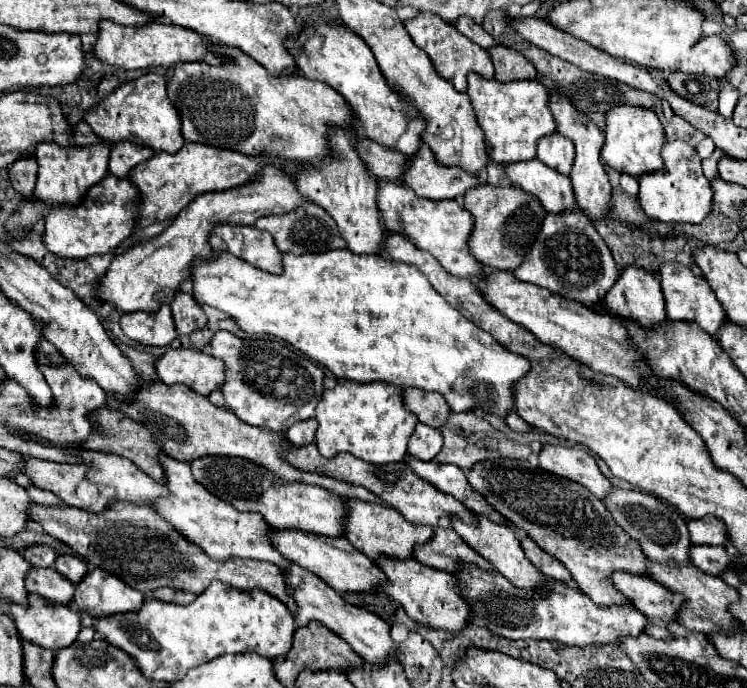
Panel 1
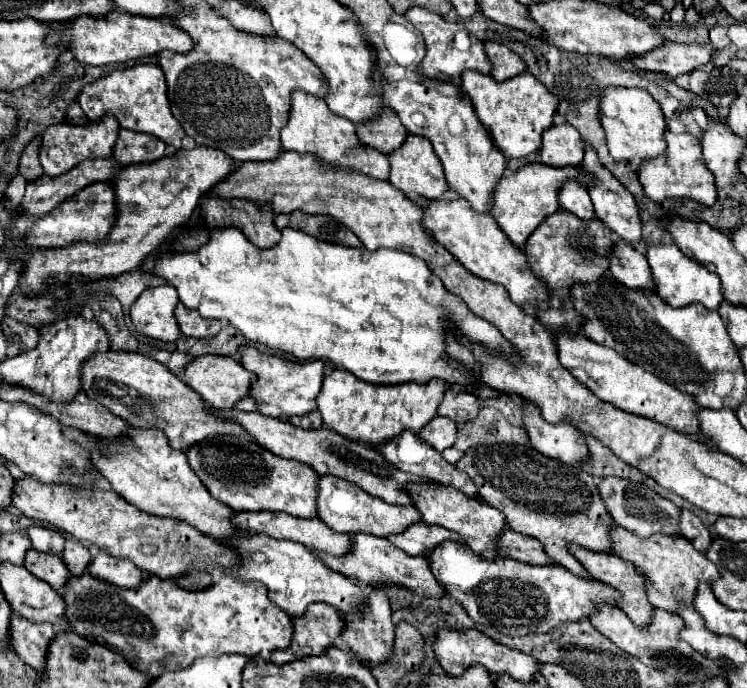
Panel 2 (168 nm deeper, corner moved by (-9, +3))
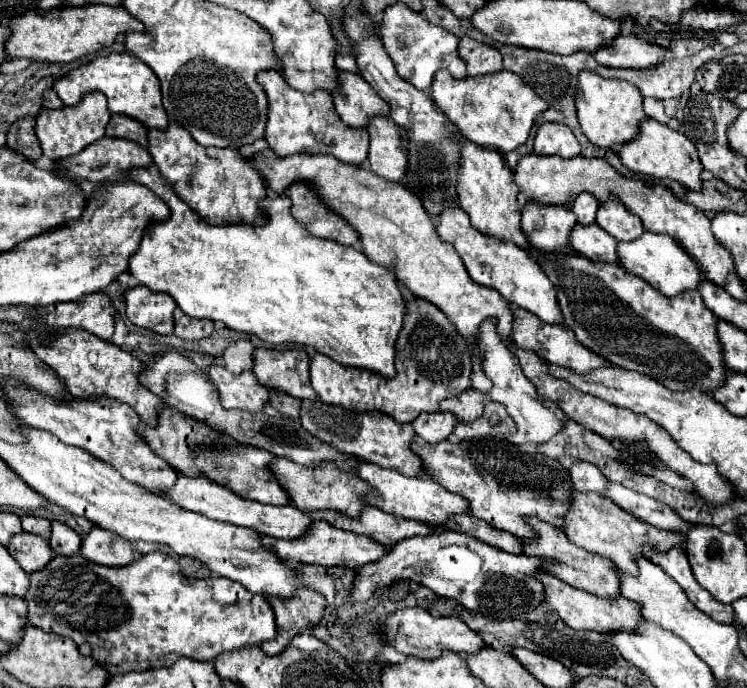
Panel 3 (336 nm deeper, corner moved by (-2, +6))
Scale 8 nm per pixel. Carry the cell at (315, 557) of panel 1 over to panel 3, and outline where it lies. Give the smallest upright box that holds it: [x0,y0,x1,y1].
[163,471,309,539]

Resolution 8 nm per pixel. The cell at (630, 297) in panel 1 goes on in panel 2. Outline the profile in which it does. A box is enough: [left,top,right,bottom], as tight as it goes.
[610,240,654,290]

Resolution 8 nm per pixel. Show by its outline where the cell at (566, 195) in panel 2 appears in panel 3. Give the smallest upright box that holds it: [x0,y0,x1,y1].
[571,193,599,225]

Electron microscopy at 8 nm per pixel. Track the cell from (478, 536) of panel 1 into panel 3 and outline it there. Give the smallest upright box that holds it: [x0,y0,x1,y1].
[357,459,469,525]

